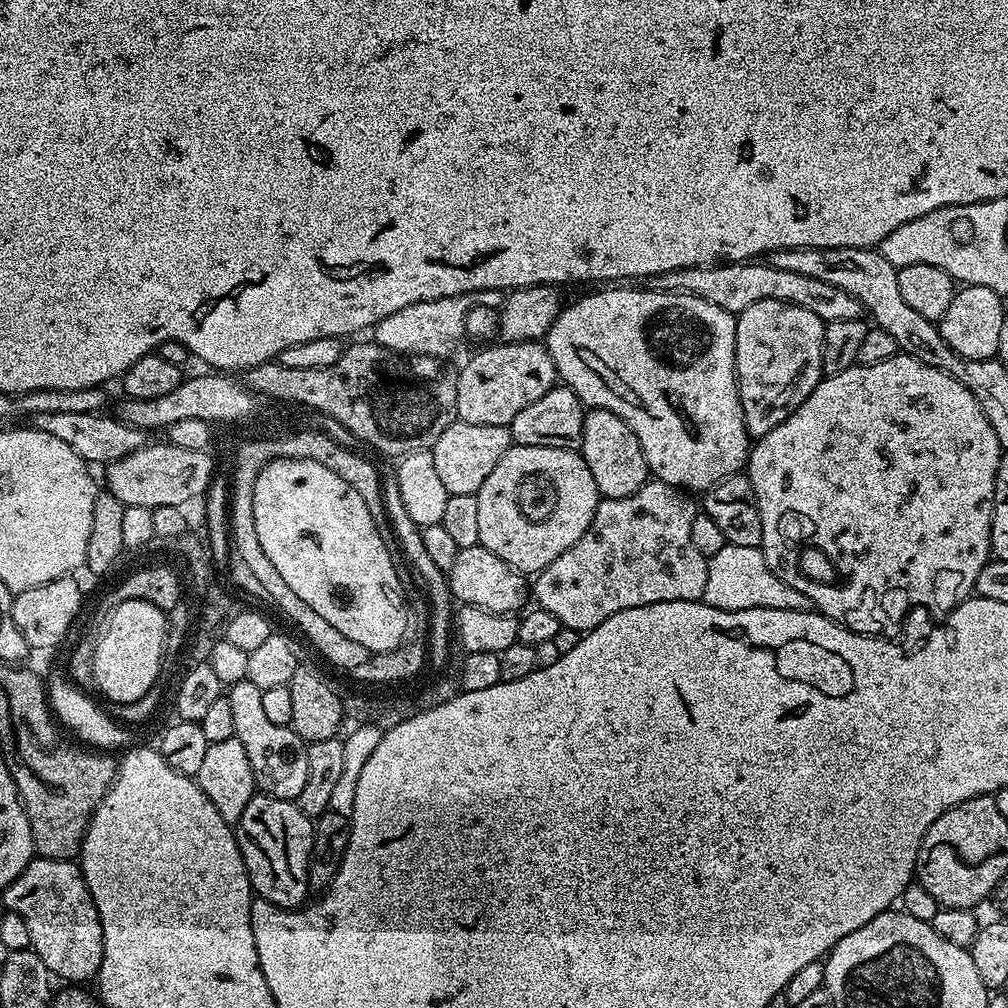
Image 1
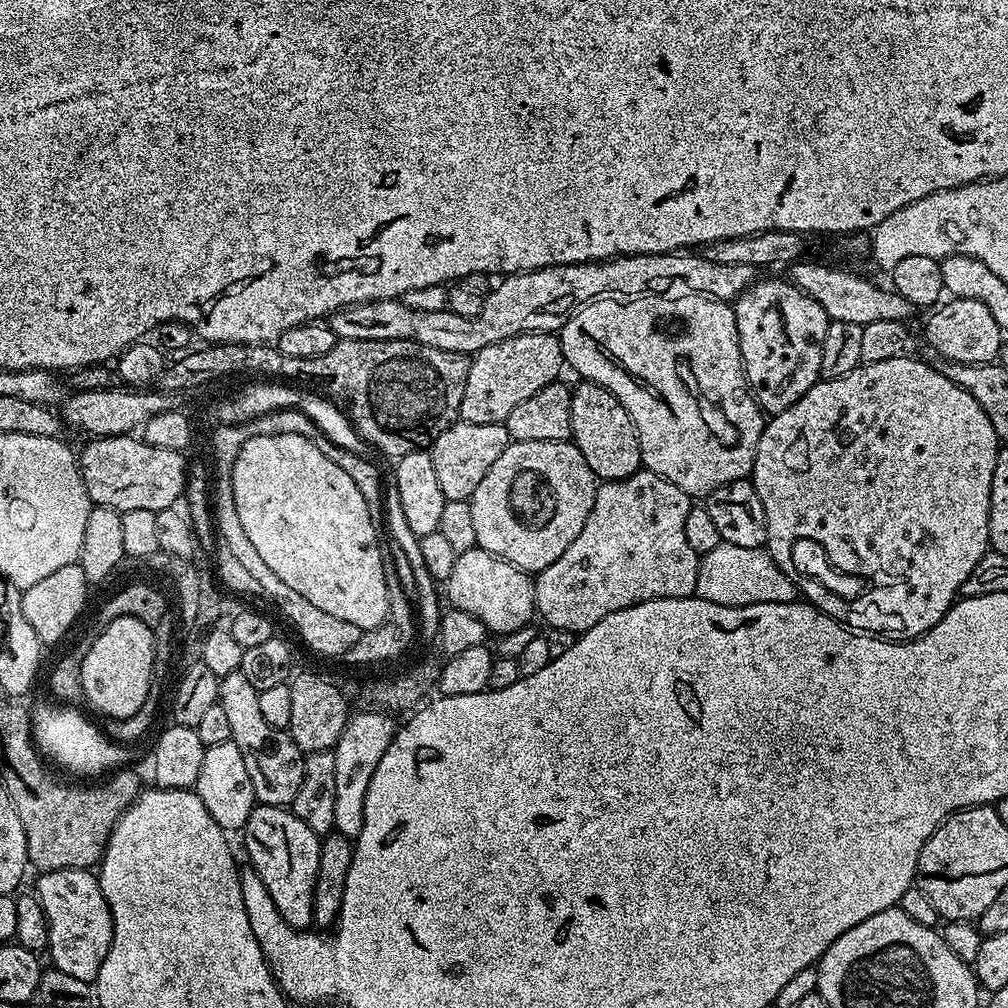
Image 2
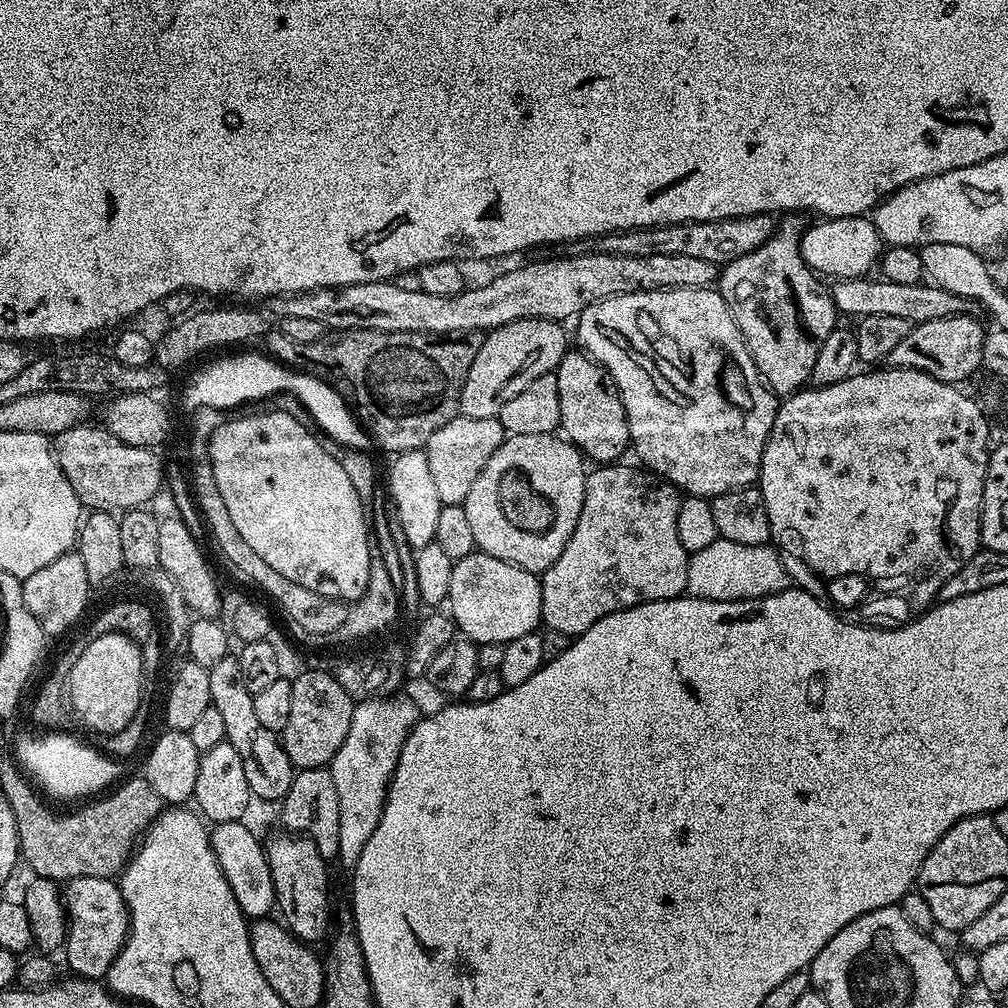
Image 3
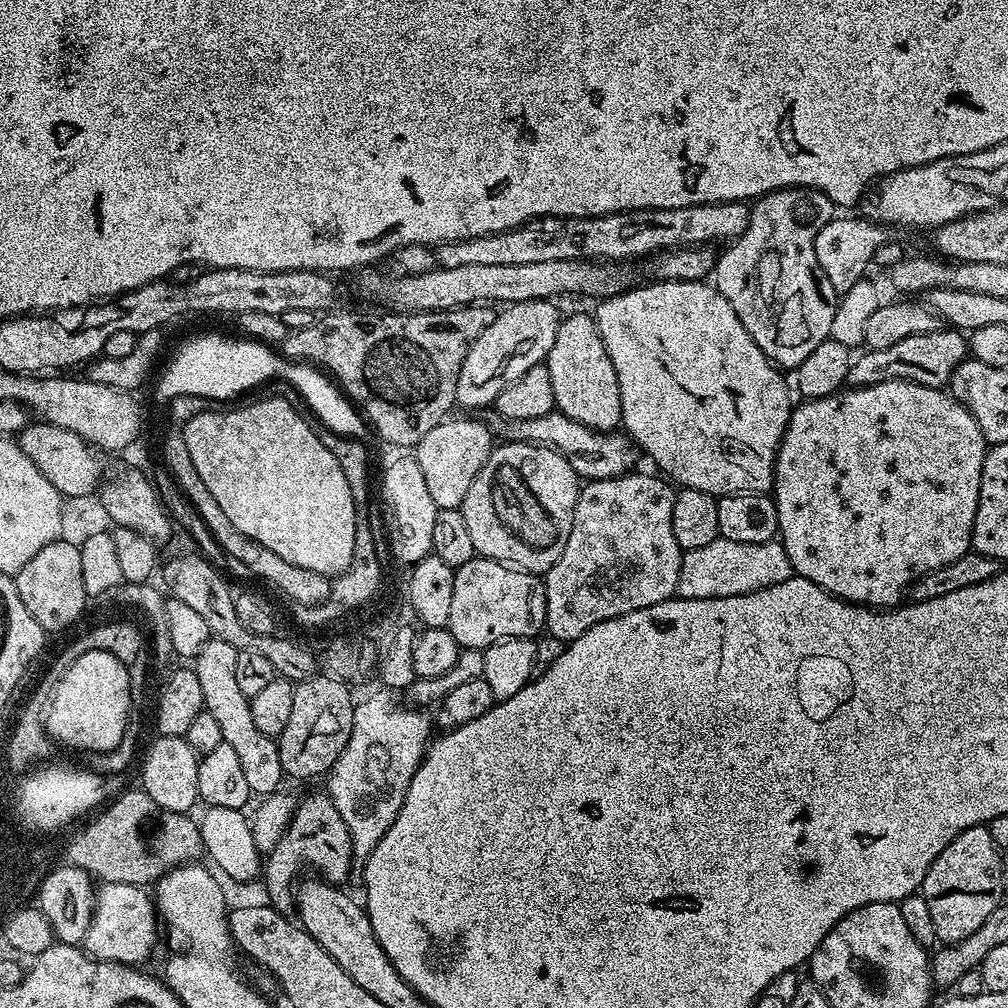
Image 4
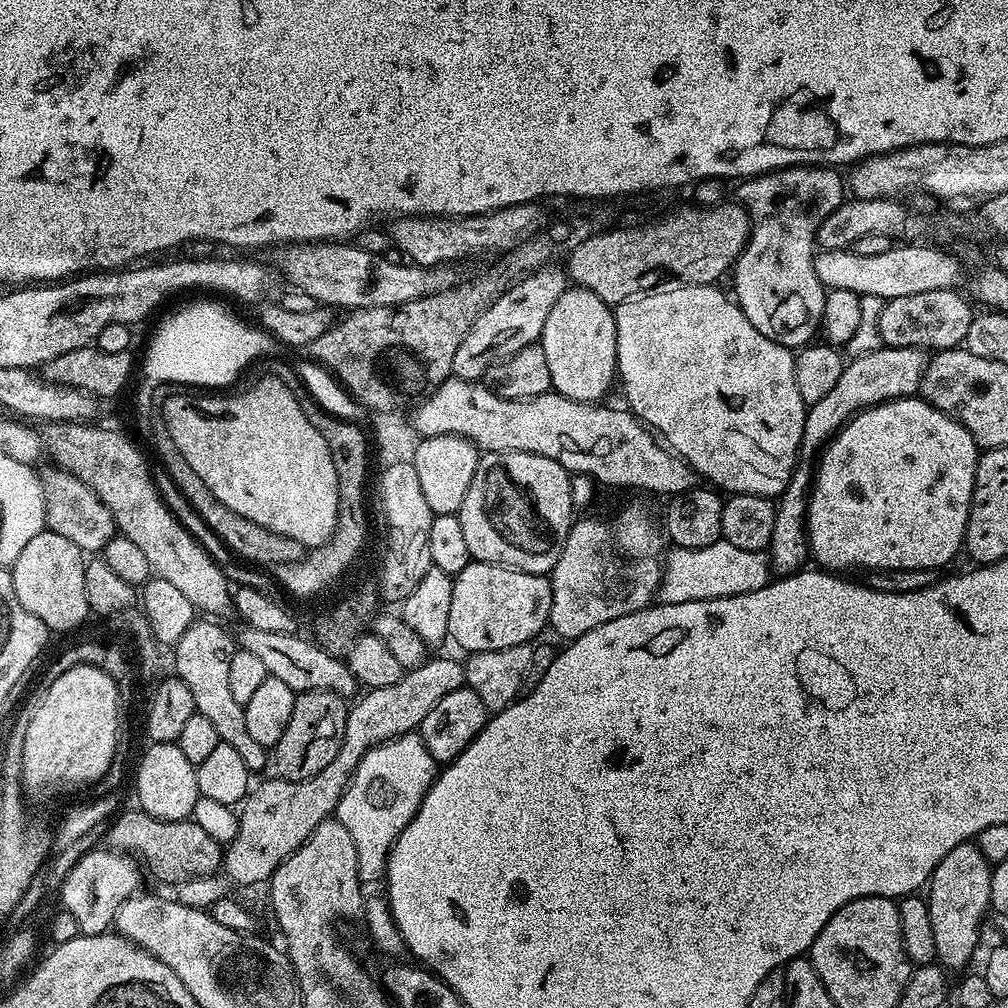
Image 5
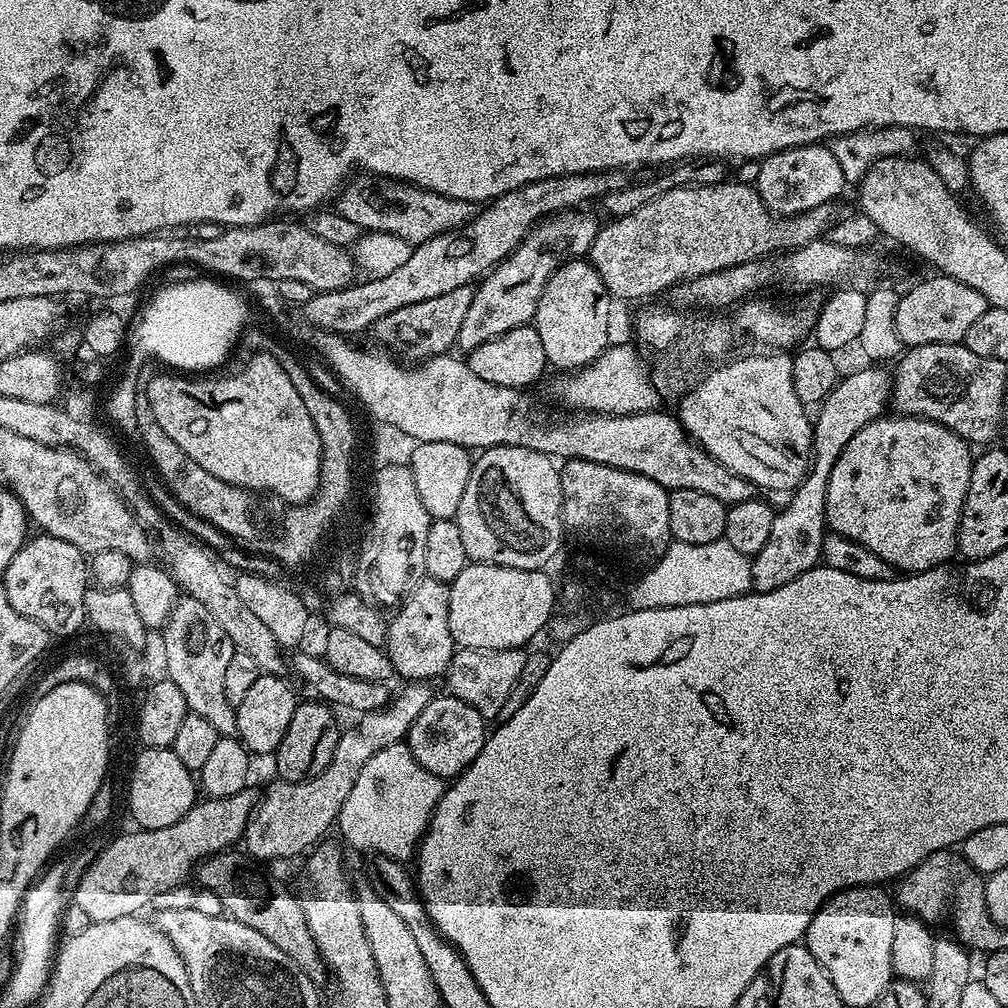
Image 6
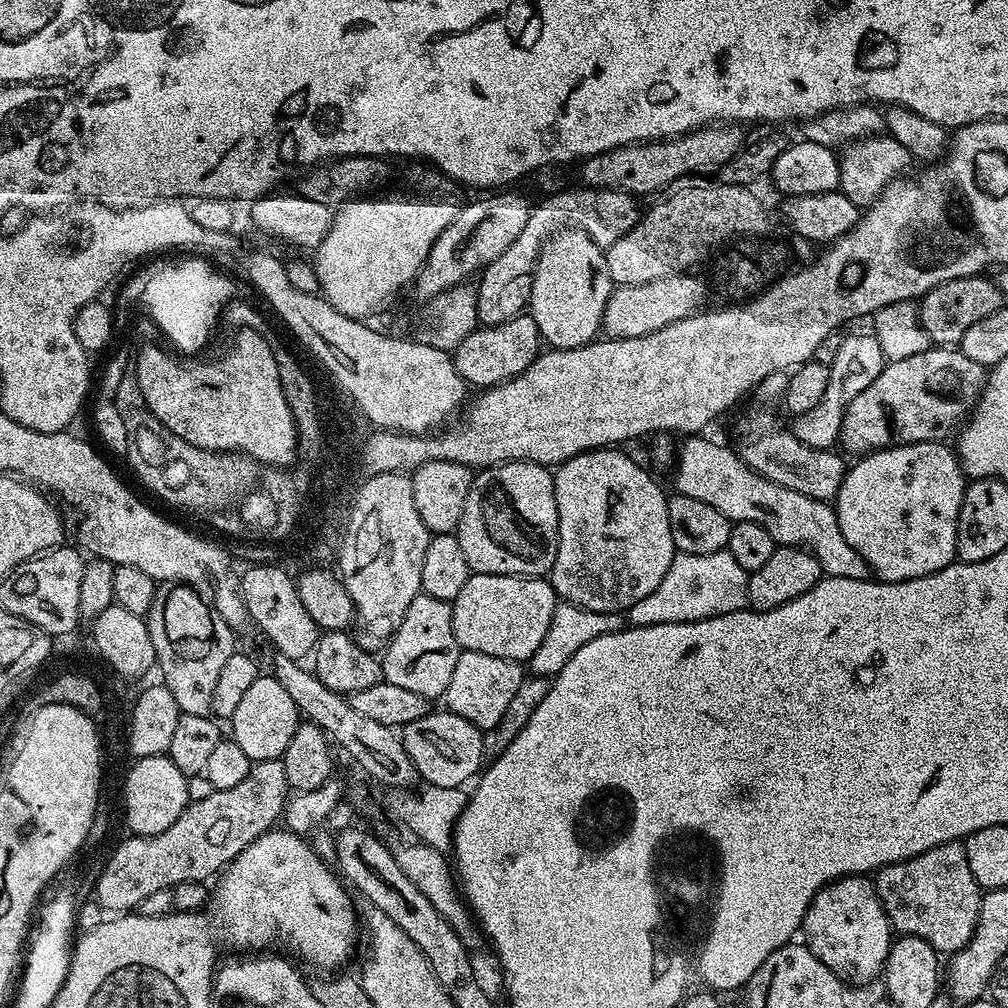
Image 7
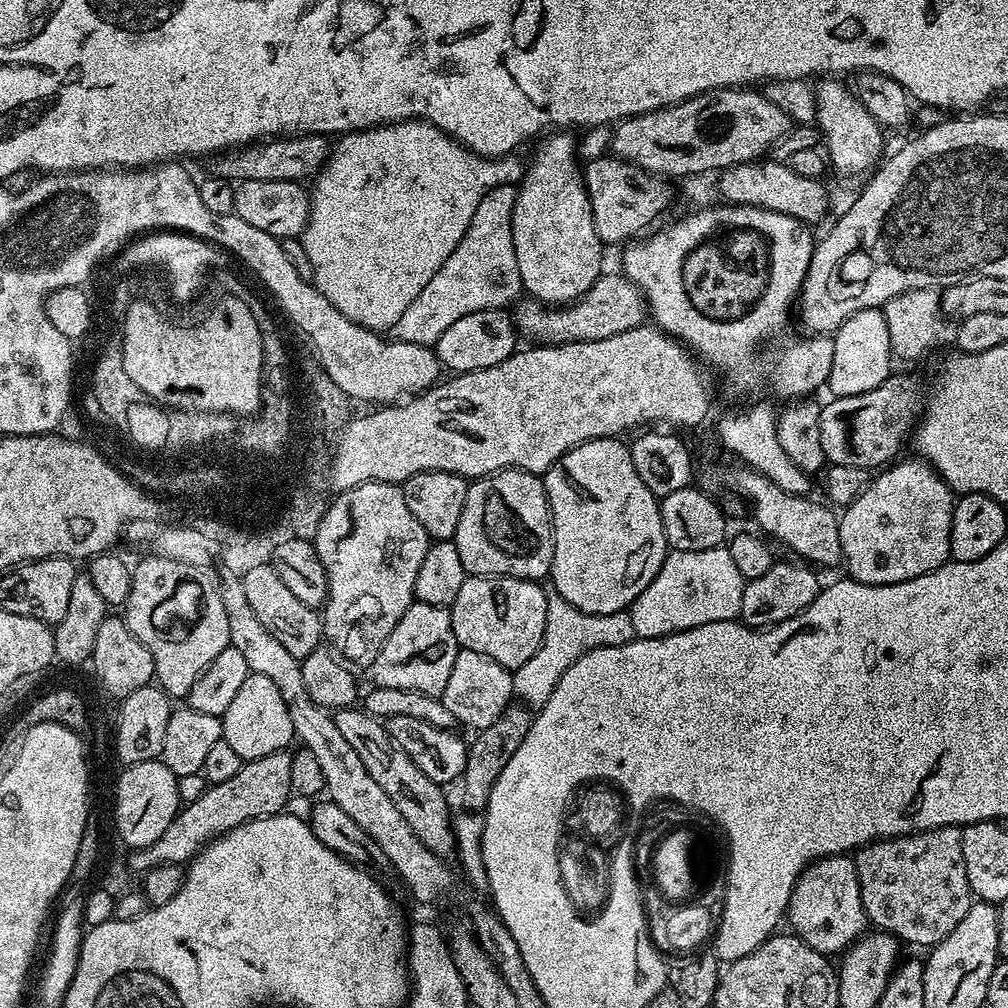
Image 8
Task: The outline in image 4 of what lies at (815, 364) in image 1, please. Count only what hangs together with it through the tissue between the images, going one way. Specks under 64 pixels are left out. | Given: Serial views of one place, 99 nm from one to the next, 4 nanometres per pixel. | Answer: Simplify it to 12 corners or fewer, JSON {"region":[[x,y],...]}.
{"region":[[816,188],[751,205],[714,286],[781,369],[834,326]]}

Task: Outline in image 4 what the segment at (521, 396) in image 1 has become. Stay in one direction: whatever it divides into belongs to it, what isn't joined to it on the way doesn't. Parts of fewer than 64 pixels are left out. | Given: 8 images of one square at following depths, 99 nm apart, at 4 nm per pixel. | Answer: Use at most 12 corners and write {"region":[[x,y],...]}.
{"region":[[551,299],[497,311],[458,370],[461,409],[495,405],[547,361]]}

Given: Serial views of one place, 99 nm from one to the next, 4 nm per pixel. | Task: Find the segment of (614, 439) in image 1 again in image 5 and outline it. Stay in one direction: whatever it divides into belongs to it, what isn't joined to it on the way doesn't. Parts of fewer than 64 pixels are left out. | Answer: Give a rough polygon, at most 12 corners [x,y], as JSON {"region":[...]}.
{"region":[[565,287],[539,341],[555,391],[595,404],[617,379],[616,314]]}

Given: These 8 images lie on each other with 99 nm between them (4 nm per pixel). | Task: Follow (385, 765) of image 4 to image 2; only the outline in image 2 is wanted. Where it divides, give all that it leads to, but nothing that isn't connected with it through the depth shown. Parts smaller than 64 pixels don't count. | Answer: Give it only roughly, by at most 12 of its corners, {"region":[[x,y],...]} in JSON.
{"region":[[357,711],[334,749],[335,831],[362,830],[366,790],[398,728]]}

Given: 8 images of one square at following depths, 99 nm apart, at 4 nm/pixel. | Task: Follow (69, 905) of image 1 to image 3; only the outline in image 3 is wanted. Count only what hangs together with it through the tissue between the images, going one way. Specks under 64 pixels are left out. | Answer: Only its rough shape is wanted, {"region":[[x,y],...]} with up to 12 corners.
{"region":[[115,879],[62,892],[62,956],[77,977],[107,977],[128,939]]}

